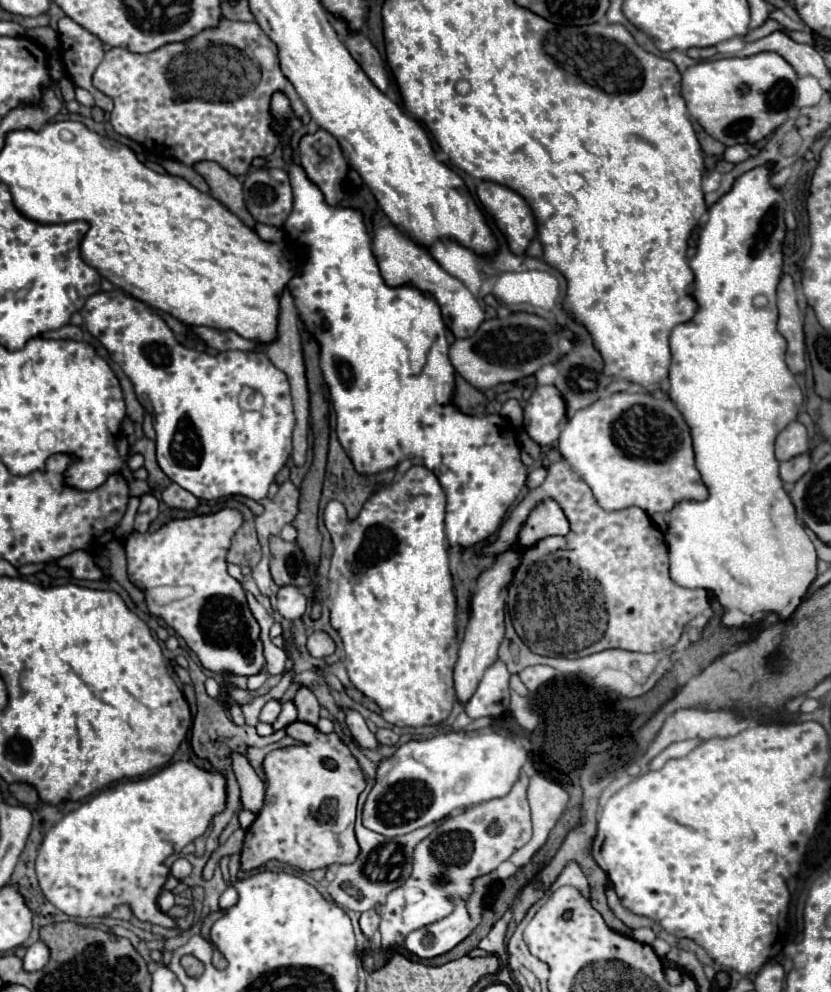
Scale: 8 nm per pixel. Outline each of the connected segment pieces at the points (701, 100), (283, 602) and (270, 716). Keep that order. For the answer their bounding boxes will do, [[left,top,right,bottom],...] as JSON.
[[682,52,798,146],[278,586,308,620],[260,700,282,724]]

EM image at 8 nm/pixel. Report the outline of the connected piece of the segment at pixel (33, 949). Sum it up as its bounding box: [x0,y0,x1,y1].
[24,940,50,972]

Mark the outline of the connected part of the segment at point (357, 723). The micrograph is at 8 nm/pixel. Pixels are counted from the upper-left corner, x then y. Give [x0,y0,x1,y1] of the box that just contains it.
[344,710,380,750]

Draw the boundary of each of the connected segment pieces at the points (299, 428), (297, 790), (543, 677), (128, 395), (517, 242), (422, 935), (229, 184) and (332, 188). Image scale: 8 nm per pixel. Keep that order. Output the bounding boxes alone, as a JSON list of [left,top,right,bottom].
[[266,290,308,466],[242,722,366,870],[520,666,556,692],[108,358,144,424],[476,182,538,254],[404,900,474,958],[192,160,254,228],[298,128,348,206]]

